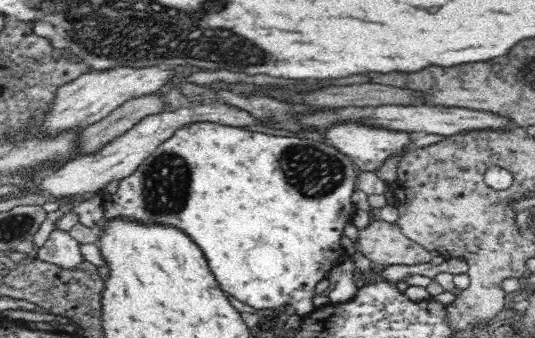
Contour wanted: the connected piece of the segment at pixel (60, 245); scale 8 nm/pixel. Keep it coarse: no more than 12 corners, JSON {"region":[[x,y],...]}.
{"region":[[56,227],[36,258],[74,270],[84,261],[69,231]]}

